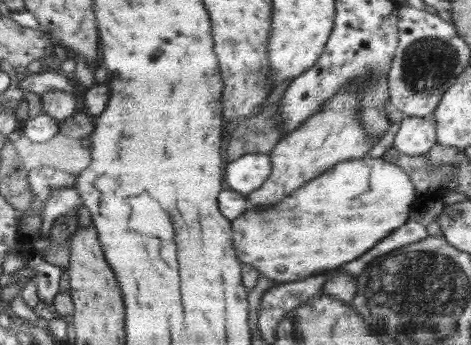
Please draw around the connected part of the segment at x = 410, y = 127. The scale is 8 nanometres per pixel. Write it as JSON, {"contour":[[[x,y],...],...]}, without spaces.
{"contour":[[[433,115],[404,117],[393,139],[392,147],[403,155],[427,154],[437,145],[437,120]]]}

